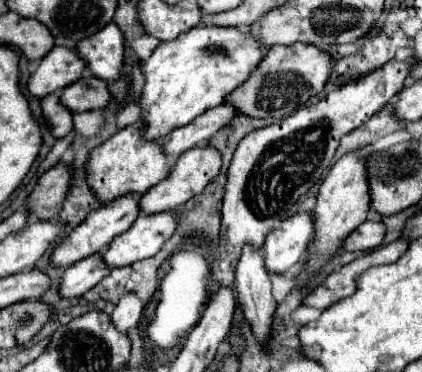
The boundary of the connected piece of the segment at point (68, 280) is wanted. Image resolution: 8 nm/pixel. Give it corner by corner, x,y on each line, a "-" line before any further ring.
100,254
88,256
82,262
64,270
62,282
58,286
60,298
78,298
96,286
104,276
110,274
110,268
104,264

